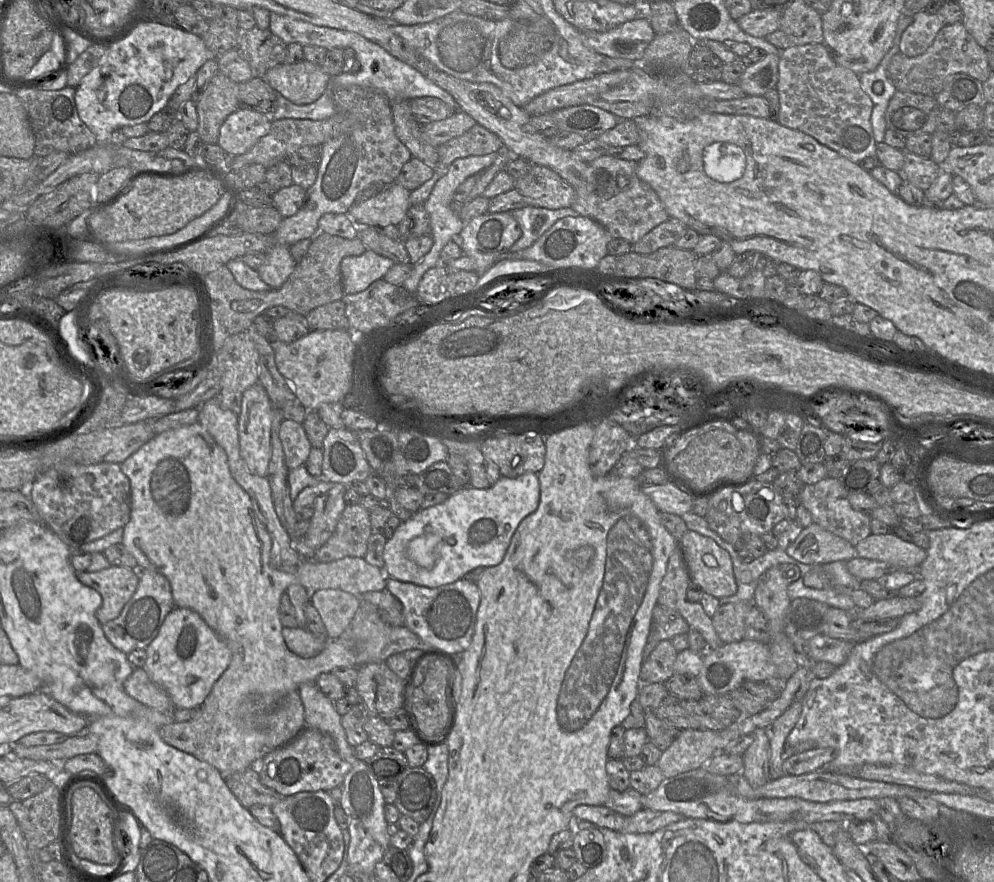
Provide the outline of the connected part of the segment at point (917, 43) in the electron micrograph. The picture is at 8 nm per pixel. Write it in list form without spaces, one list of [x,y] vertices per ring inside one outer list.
[[[918,12],[901,35],[899,52],[907,57],[923,54],[943,26],[945,22],[937,13]]]

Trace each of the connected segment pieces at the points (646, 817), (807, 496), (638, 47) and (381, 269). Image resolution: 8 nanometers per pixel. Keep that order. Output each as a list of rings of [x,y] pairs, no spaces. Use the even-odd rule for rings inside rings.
[[[642,808],[635,814],[626,817],[625,825],[621,832],[646,834],[676,823],[684,819],[681,815],[673,812],[654,811]]]
[[[826,477],[815,484],[804,485],[797,500],[810,512],[813,523],[856,546],[860,541],[872,534],[872,517],[870,513],[855,510],[847,496],[848,491],[839,479]]]
[[[646,18],[626,21],[608,31],[581,31],[587,44],[597,53],[642,62],[645,49],[656,36]]]
[[[371,250],[341,261],[341,277],[345,295],[366,290],[373,282],[383,279],[395,263]]]

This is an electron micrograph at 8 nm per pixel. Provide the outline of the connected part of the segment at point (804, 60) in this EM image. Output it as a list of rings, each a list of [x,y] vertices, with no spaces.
[[[823,43],[780,50],[775,88],[779,94],[781,125],[811,135],[852,162],[877,157],[871,123],[873,102],[862,89],[858,74],[838,65]]]

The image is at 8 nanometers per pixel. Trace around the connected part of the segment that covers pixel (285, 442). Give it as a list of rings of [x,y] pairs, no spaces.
[[[284,419],[280,424],[279,438],[288,470],[305,465],[312,446],[303,425]]]

